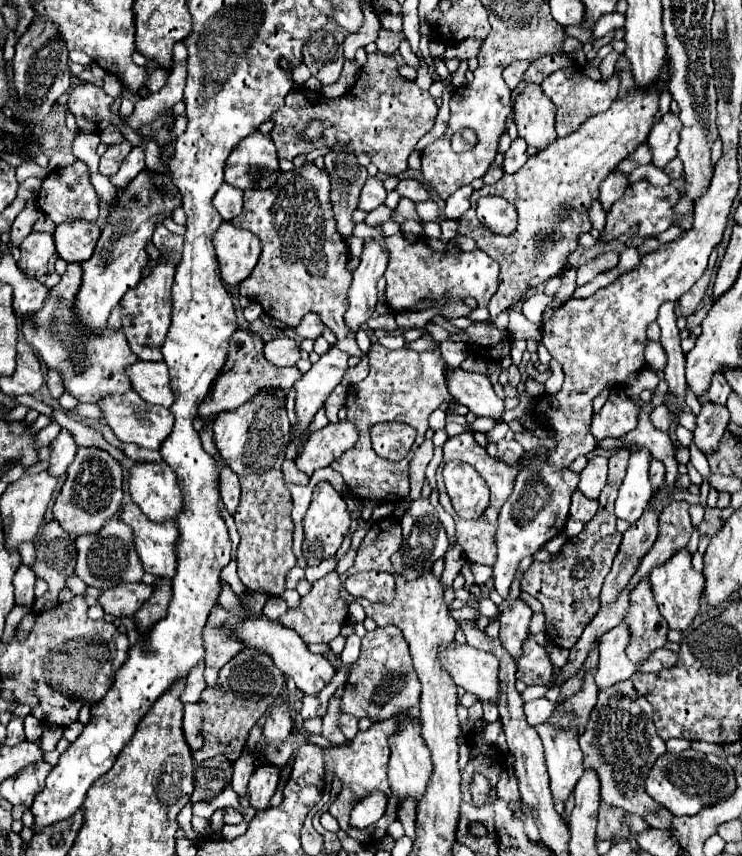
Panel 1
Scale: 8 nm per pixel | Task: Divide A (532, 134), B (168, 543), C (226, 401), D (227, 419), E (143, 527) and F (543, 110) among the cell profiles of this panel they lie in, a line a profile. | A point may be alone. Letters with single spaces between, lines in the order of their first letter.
A F
B E
C
D

